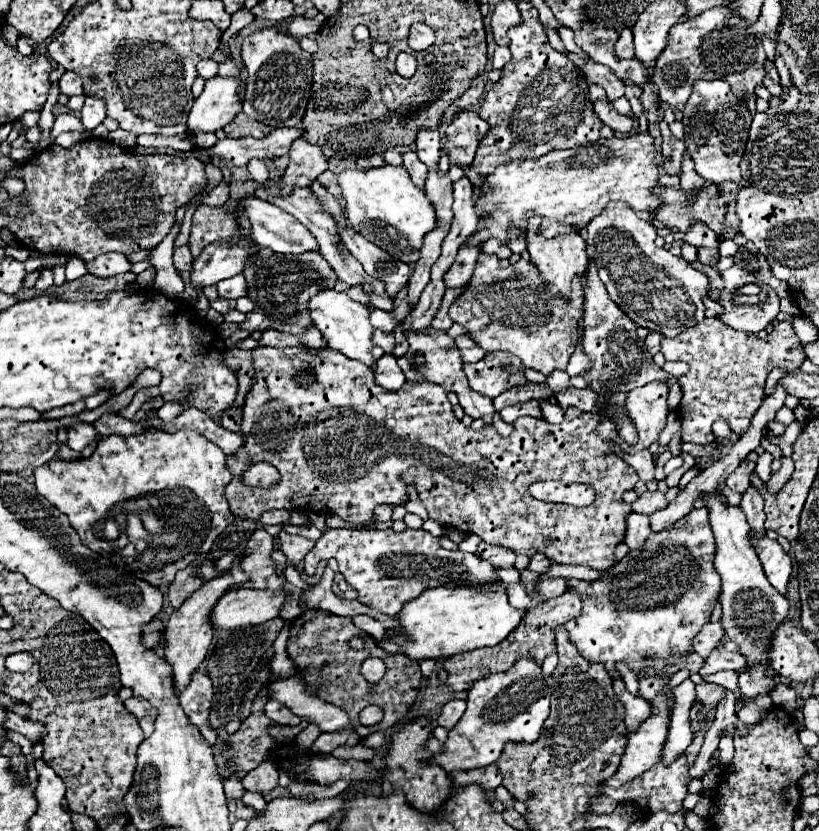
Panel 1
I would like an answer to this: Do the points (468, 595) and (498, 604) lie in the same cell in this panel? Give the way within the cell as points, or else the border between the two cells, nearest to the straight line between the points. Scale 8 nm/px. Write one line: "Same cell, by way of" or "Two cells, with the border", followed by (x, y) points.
Same cell, by way of (483, 599)

